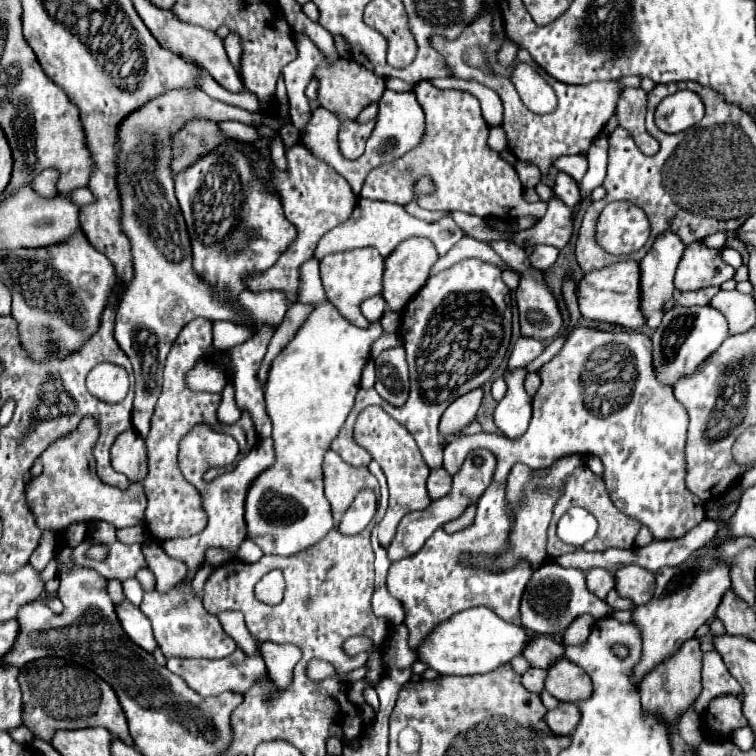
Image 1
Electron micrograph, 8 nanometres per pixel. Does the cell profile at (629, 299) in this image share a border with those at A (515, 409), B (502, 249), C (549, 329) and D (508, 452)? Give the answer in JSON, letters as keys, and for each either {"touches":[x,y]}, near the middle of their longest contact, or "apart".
{"A":"apart","B":"apart","C":"apart","D":{"touches":[628,330]}}

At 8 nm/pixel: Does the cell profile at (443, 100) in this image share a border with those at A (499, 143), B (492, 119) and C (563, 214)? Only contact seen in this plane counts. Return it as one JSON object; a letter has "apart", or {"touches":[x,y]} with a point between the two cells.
{"A":{"touches":[488,144]},"B":{"touches":[468,93]},"C":{"touches":[544,212]}}

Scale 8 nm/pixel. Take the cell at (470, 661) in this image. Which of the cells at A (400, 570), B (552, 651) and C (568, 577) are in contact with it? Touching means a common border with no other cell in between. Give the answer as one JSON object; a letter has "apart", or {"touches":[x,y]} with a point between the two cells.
{"A":{"touches":[462,610]},"B":{"touches":[524,644]},"C":{"touches":[525,630]}}

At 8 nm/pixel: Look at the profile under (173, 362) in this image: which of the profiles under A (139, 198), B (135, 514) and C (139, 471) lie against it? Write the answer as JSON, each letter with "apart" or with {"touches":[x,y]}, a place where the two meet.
{"A":{"touches":[163,368]},"B":{"touches":[146,504]},"C":{"touches":[146,460]}}

